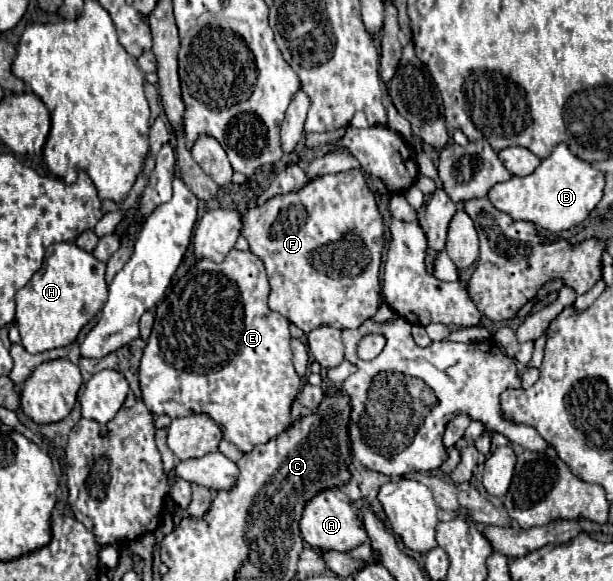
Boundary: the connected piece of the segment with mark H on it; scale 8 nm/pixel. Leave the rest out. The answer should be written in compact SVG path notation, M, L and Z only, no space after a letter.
M60 243L54 249L40 271L32 275L30 283L16 293L16 325L28 353L36 355L64 347L78 337L80 329L96 317L108 299L104 269L106 265L102 261L74 243Z

